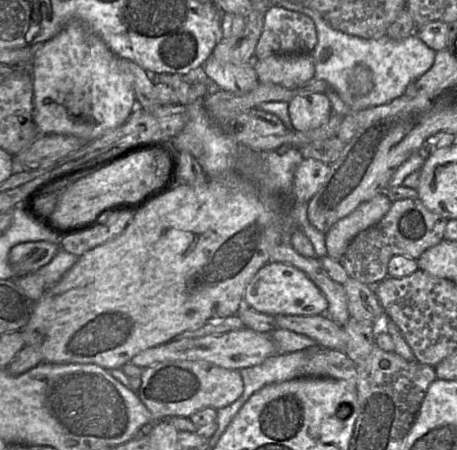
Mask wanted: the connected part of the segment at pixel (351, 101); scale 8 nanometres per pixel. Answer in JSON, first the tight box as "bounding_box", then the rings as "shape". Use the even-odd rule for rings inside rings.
{"bounding_box":[278,1,436,112],"shape":[[[282,1],[278,5],[304,13],[313,20],[317,31],[317,44],[311,52],[315,64],[314,77],[328,82],[350,112],[387,104],[404,95],[407,86],[427,72],[434,63],[436,52],[416,33],[403,40],[393,40],[387,35],[378,39],[365,39],[334,29],[318,12],[309,7],[289,1]],[[326,51],[330,52],[327,59],[324,58]],[[359,64],[367,66],[372,73],[374,86],[366,95],[355,94],[350,86],[350,72]]]}

